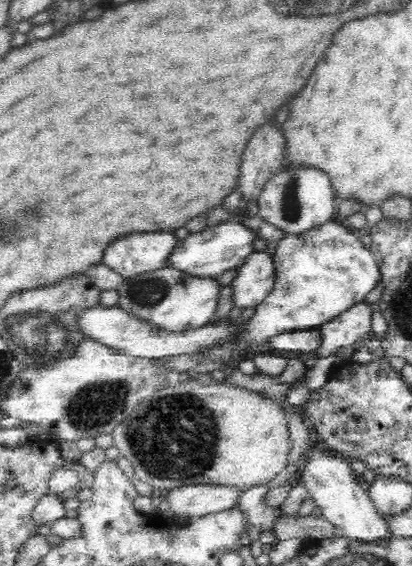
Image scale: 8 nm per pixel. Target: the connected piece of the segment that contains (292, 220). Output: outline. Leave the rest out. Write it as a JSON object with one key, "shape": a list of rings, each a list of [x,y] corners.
{"shape":[[[290,157],[284,160],[278,171],[271,172],[256,201],[260,208],[258,215],[266,223],[274,225],[289,235],[300,235],[302,232],[334,220],[339,203],[332,179],[326,175],[326,172],[294,163],[290,161]]]}

